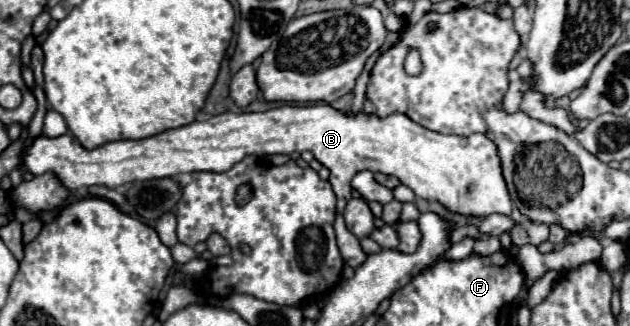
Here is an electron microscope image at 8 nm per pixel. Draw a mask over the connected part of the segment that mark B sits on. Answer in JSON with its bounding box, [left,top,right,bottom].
[21,105,513,217]

